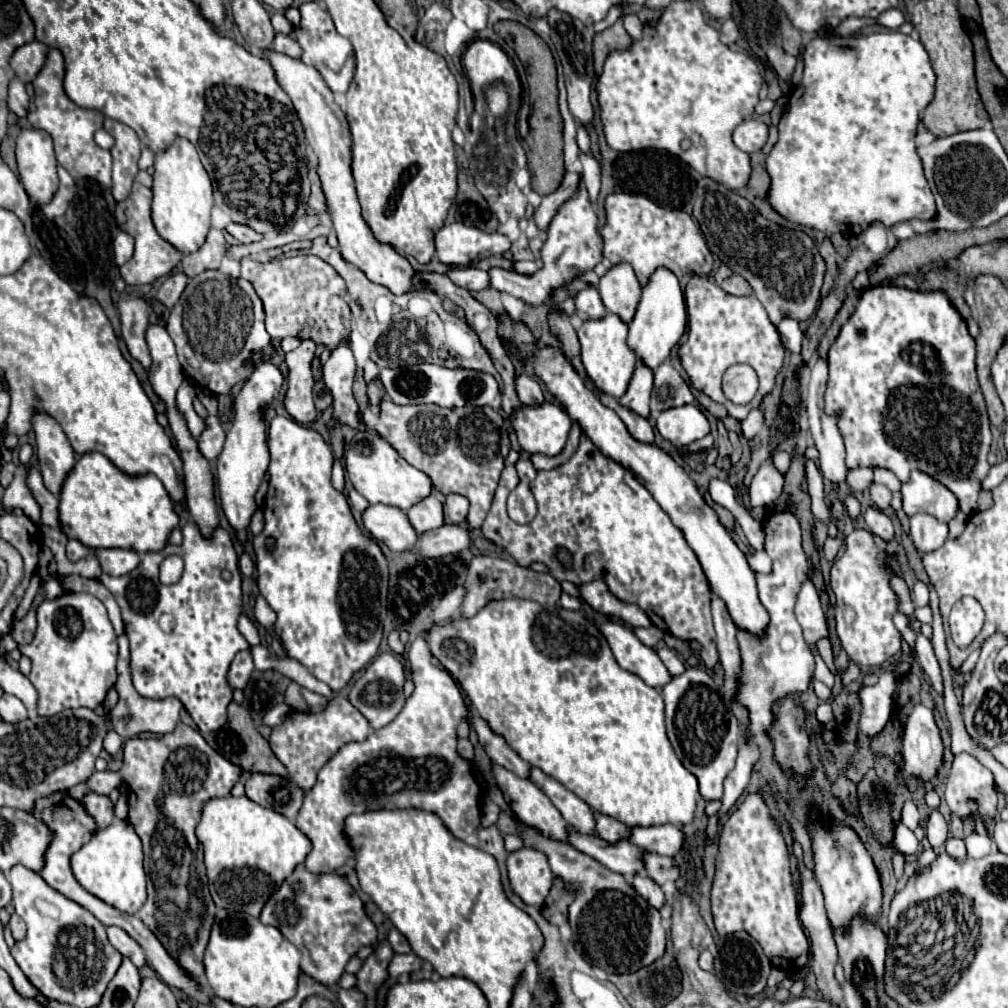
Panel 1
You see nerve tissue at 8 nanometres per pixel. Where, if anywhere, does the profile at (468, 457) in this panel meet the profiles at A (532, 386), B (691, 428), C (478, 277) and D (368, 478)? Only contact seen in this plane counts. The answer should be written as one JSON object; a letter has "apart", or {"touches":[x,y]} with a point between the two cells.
{"A":"apart","B":"apart","C":"apart","D":{"touches":[402,455]}}

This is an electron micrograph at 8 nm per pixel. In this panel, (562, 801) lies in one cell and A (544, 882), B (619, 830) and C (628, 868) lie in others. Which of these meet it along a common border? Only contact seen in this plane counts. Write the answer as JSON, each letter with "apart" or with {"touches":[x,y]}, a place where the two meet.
{"A":"apart","B":{"touches":[595,825]},"C":{"touches":[583,833]}}

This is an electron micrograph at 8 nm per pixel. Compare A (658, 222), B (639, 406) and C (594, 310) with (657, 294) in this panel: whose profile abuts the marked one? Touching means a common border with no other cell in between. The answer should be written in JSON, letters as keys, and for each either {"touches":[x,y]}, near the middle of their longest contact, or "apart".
{"A":{"touches":[664,268]},"B":{"touches":[645,365]},"C":"apart"}

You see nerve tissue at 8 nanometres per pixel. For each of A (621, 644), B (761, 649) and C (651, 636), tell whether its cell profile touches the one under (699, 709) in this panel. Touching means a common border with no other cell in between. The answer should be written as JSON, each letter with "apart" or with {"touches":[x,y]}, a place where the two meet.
{"A":{"touches":[667,683]},"B":{"touches":[733,766]},"C":"apart"}

